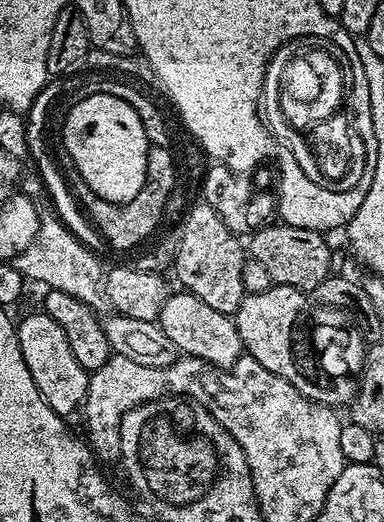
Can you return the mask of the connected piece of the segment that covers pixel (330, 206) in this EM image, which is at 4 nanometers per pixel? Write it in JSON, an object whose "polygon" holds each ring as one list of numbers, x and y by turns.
{"polygon":[[286,147,279,149,276,156,276,164,280,167,280,200,278,199,278,216,281,221,290,226,300,226,302,230,314,230,315,232,331,233,331,228,343,229,348,221,354,218,358,206,362,206,364,188,353,186,345,192,338,190,326,190,326,186,318,186,302,166,290,154]]}

